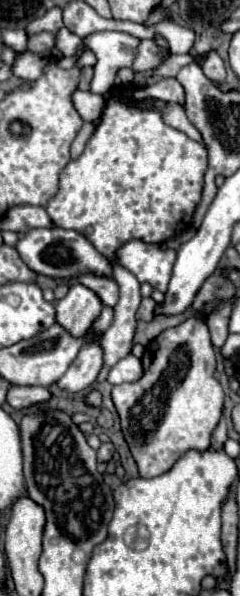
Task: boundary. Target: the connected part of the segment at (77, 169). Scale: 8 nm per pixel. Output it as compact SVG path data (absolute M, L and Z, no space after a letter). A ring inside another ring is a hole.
M125 95L111 97L101 113L99 125L91 135L85 151L79 159L69 161L67 167L61 171L59 191L49 201L47 213L53 219L53 225L63 229L79 231L87 237L99 253L109 257L113 267L113 277L119 285L119 303L115 305L115 321L103 335L103 353L105 365L99 373L99 381L103 381L109 369L123 359L131 351L131 339L135 331L135 311L142 300L140 283L136 277L125 268L117 265L115 249L131 239L141 239L145 243L165 243L191 227L193 211L201 199L203 189L203 175L207 169L207 149L203 143L189 139L183 131L177 131L161 119L157 111L143 111L141 103L129 101Z

